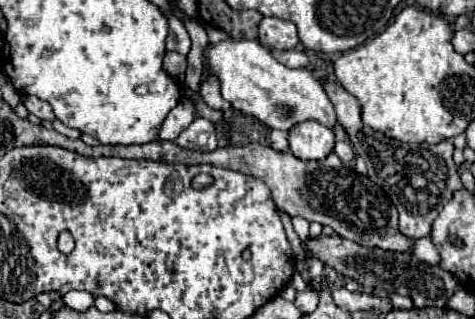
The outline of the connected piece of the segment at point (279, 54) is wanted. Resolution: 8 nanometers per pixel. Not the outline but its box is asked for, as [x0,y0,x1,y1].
[271,49,309,69]

